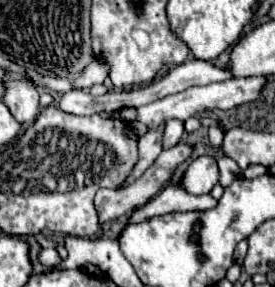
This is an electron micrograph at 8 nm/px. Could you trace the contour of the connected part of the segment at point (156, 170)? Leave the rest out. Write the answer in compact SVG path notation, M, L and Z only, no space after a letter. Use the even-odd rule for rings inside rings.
M180 142L180 144L176 144L176 146L172 146L172 148L168 148L168 150L164 150L156 160L154 160L154 164L138 178L138 180L134 180L130 186L126 186L126 188L118 188L118 190L108 190L108 188L100 188L98 190L98 194L96 194L96 198L94 198L94 206L98 208L98 216L100 216L100 222L108 222L108 220L116 220L116 218L120 218L120 216L124 216L126 212L130 212L132 208L136 208L136 206L142 206L142 204L146 204L146 202L150 202L174 176L176 176L176 172L178 172L178 168L186 162L186 160L190 160L190 156L192 156L192 152L194 152L194 146L192 144L186 144L186 142Z

